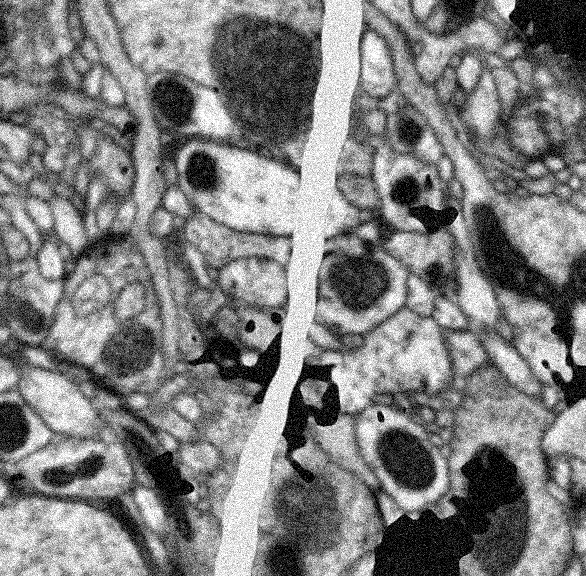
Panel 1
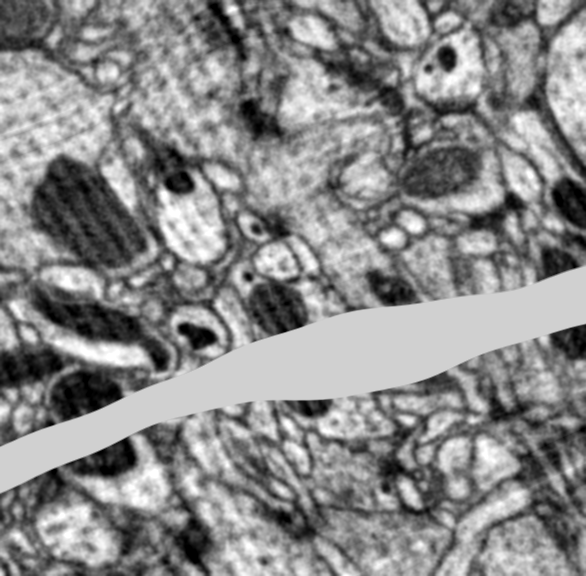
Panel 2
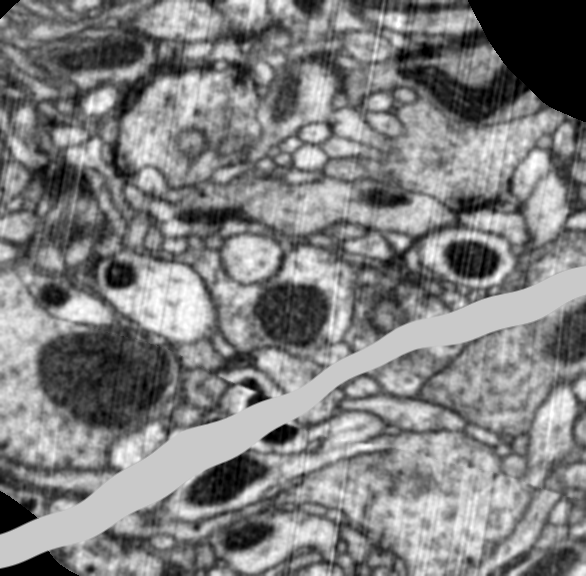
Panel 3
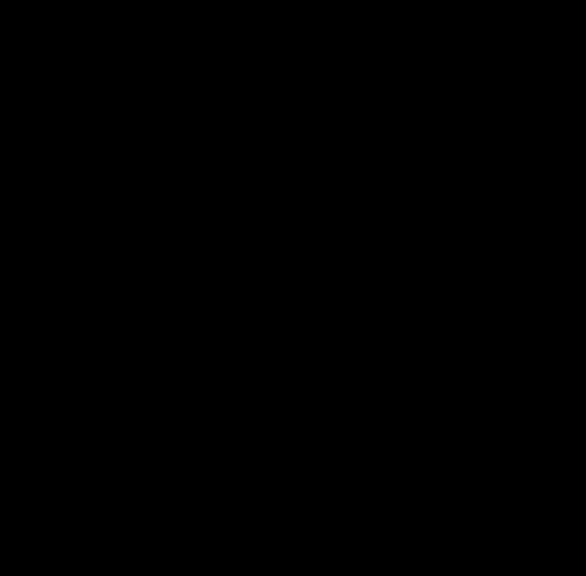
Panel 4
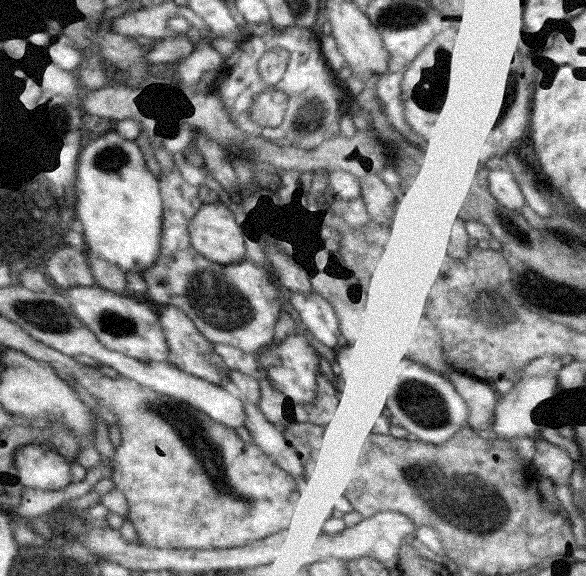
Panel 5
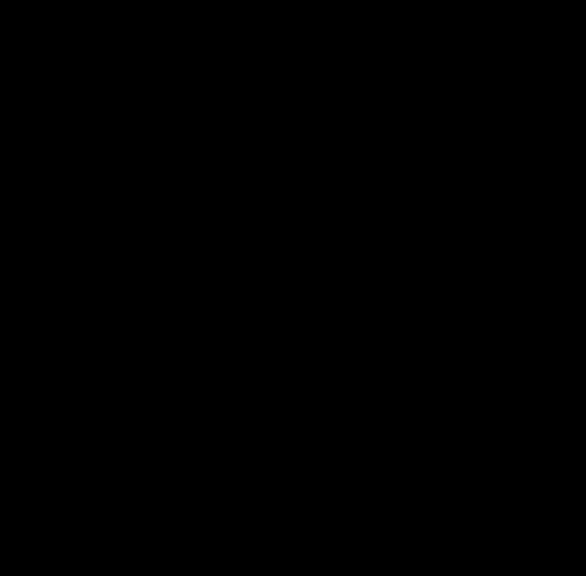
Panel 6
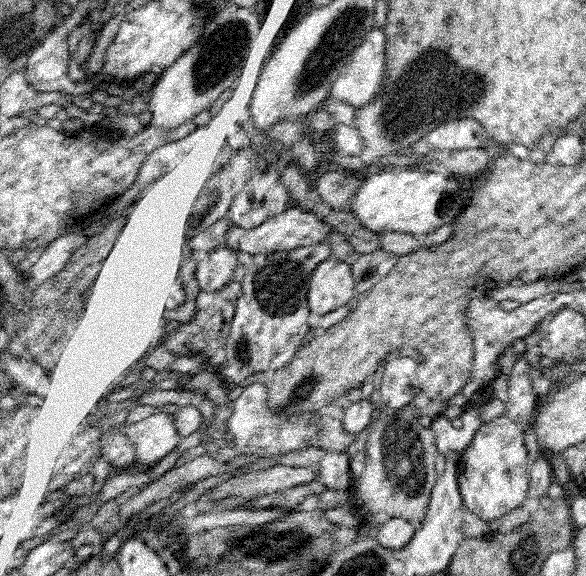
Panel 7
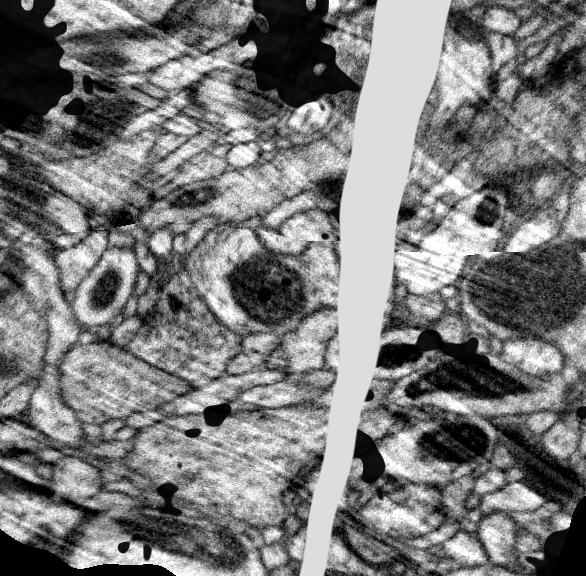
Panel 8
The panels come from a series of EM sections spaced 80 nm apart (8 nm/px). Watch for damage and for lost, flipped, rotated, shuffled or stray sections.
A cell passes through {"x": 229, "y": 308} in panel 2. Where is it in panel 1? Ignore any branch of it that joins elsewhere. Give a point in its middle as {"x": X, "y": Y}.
{"x": 427, "y": 255}

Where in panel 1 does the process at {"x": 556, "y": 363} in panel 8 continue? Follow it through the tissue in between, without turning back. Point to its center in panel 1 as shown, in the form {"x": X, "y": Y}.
{"x": 376, "y": 68}

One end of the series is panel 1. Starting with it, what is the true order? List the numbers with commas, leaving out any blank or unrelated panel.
1, 5, 3, 8, 2, 7

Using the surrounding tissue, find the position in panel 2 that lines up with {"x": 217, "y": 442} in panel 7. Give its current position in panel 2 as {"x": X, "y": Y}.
{"x": 473, "y": 407}

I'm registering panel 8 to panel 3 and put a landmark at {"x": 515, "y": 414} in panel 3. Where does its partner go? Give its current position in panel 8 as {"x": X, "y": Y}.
{"x": 94, "y": 410}

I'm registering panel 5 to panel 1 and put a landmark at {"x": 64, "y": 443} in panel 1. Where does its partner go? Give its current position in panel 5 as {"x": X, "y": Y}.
{"x": 415, "y": 71}

